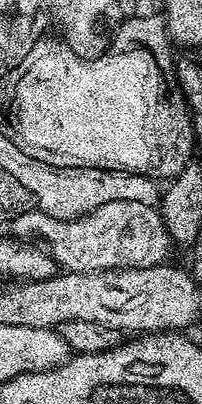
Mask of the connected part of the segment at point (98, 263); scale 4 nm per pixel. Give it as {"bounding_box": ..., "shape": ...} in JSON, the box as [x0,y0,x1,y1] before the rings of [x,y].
{"bounding_box":[46,200,171,274],"shape":[[[135,200],[105,204],[83,218],[72,222],[46,219],[49,232],[48,249],[66,271],[90,274],[93,270],[130,270],[160,266],[166,261],[171,239],[156,205]]]}

